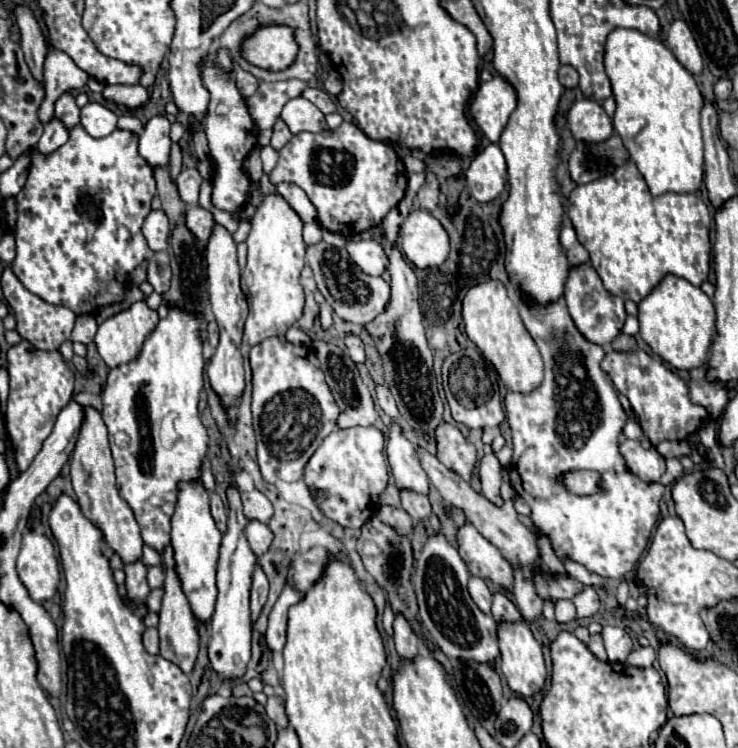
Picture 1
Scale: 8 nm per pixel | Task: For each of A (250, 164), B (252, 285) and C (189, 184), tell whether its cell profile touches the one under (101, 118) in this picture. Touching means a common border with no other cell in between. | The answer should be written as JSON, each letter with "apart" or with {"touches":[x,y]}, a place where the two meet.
{"A":"apart","B":"apart","C":"apart"}

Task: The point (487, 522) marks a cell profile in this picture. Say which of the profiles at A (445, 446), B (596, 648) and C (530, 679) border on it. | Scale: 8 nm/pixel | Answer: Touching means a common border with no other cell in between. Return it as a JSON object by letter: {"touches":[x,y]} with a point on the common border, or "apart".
{"A":{"touches":[450,469]},"B":"apart","C":{"touches":[526,623]}}

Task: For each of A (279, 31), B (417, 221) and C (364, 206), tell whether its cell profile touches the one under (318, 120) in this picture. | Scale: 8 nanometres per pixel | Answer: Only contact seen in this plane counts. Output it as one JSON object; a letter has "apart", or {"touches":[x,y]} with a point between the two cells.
{"A":"apart","B":"apart","C":{"touches":[310,132]}}

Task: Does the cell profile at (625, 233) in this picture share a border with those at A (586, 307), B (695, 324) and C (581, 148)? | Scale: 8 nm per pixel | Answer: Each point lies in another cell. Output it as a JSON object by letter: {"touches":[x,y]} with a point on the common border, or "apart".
{"A":{"touches":[603,284]},"B":{"touches":[664,277]},"C":{"touches":[605,176]}}

